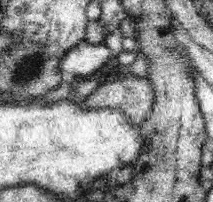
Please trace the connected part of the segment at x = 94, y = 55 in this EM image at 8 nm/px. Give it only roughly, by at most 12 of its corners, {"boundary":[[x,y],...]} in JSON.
{"boundary":[[82,40],[61,60],[66,80],[94,74],[111,56]]}

